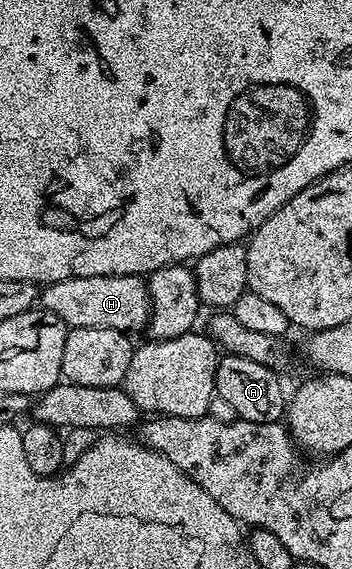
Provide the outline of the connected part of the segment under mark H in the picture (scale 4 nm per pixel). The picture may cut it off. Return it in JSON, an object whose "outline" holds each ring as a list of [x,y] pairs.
{"outline":[[[137,274],[121,276],[81,276],[42,287],[38,305],[53,312],[67,327],[113,328],[124,332],[142,331],[151,316],[151,297],[146,281]]]}

